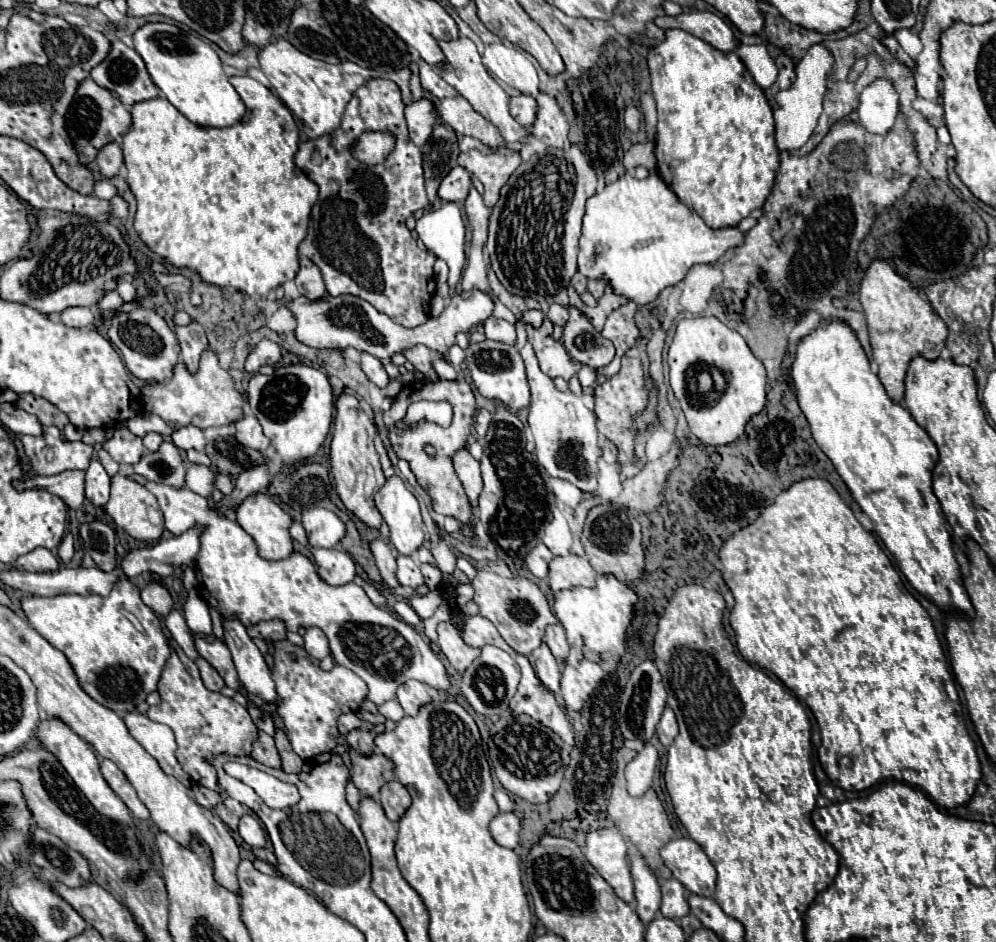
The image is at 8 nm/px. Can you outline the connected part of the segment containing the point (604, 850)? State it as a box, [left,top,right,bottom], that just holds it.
[584,830,634,904]

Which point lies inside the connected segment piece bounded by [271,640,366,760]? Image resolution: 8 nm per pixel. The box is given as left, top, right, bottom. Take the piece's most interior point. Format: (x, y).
(309, 700)

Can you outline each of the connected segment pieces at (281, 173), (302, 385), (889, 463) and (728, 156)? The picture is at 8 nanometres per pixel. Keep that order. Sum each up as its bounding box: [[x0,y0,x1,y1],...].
[[122,76,318,296],[248,364,334,464],[790,320,974,616],[648,30,778,228]]

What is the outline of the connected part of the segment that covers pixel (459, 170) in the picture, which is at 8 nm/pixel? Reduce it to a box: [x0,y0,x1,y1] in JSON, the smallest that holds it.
[438,166,472,202]

